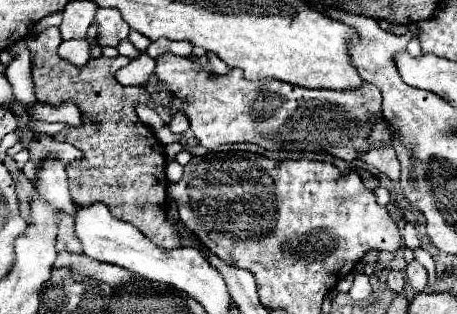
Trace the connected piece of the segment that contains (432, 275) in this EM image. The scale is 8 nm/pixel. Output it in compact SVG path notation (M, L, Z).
M422 248L415 249L415 259L427 270L428 272L428 285L433 286L436 280L436 266L432 256Z

